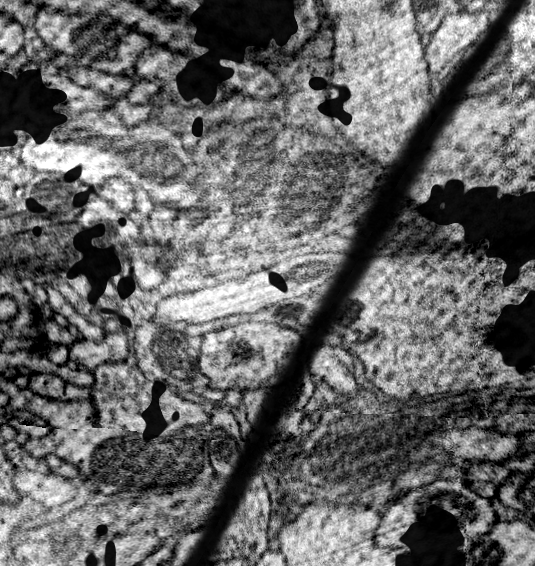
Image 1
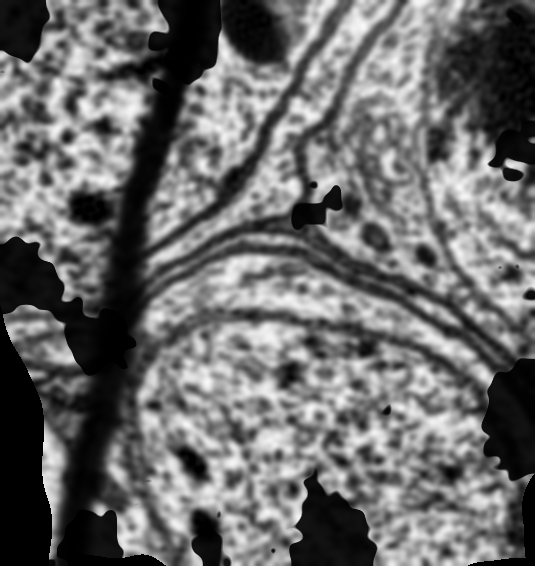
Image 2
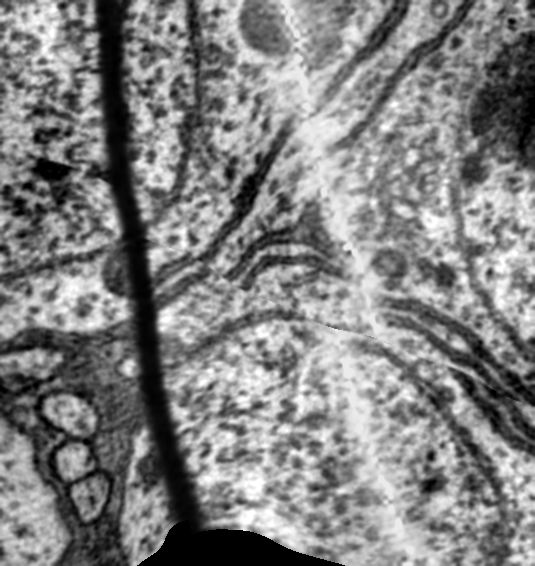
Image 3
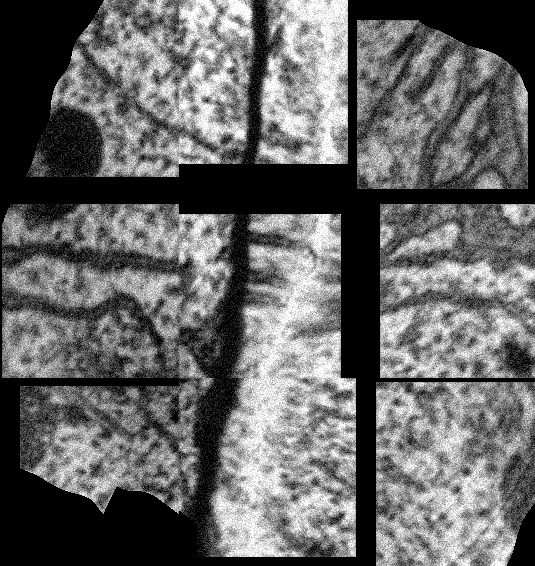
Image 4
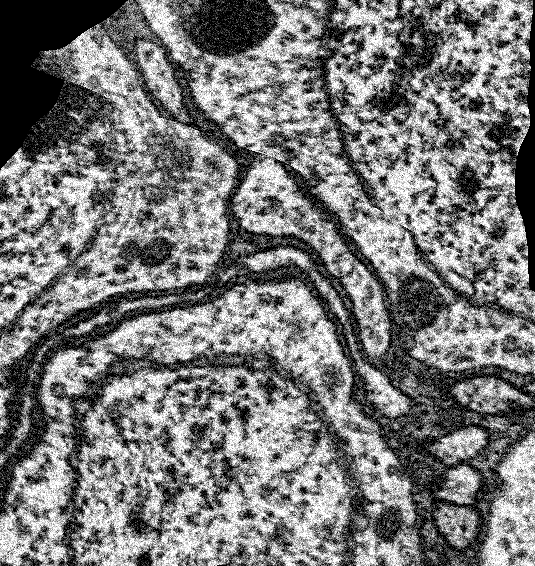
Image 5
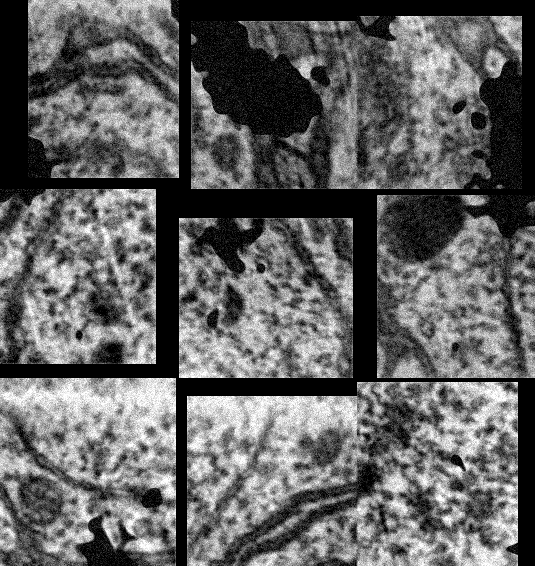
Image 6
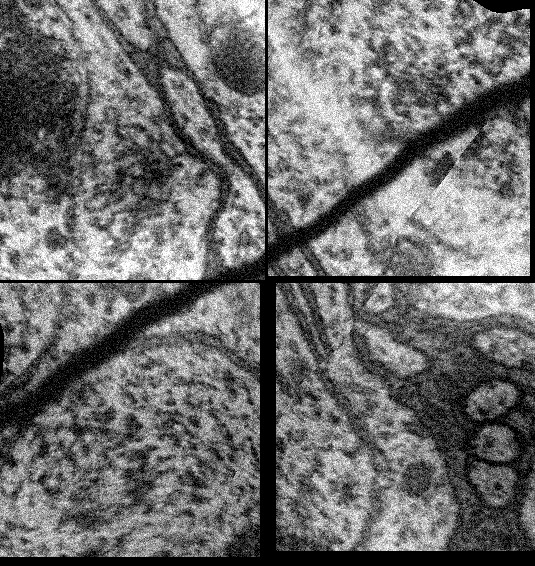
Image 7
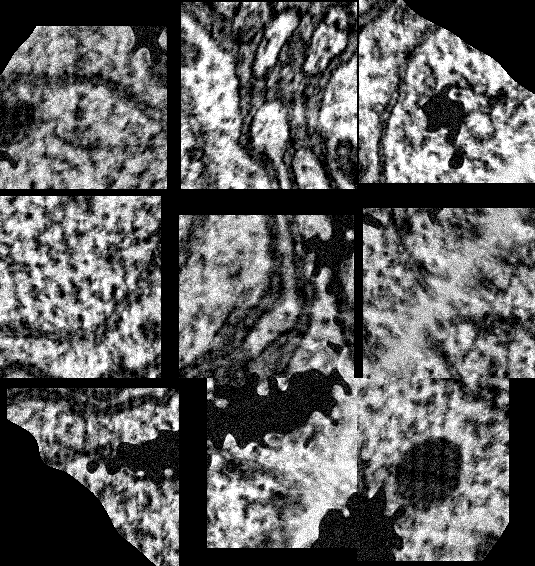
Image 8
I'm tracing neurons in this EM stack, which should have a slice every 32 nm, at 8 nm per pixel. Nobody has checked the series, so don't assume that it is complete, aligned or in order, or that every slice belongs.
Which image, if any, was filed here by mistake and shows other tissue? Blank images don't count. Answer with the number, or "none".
1

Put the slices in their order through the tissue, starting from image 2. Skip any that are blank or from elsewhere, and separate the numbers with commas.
2, 3, 4, 7, 5, 6, 8

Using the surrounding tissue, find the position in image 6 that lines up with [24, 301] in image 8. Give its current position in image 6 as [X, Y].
[75, 256]

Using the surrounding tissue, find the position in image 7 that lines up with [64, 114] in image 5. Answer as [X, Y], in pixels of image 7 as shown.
[27, 131]

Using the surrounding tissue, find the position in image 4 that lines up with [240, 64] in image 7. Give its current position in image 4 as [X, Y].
[68, 159]

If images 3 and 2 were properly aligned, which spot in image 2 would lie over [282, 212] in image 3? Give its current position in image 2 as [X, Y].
[272, 206]

